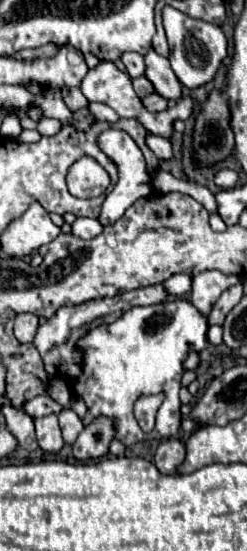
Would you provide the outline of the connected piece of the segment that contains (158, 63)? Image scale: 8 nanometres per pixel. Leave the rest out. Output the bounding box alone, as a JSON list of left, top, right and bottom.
[145,49,183,101]

